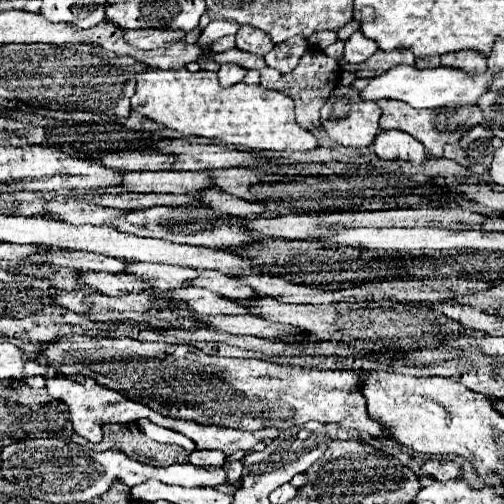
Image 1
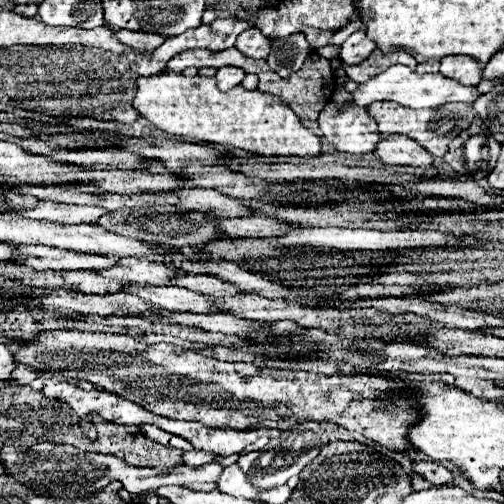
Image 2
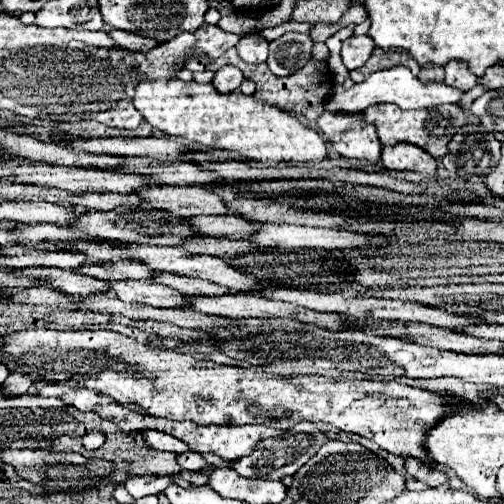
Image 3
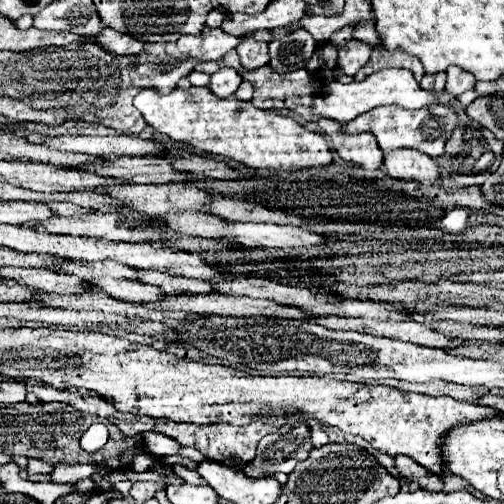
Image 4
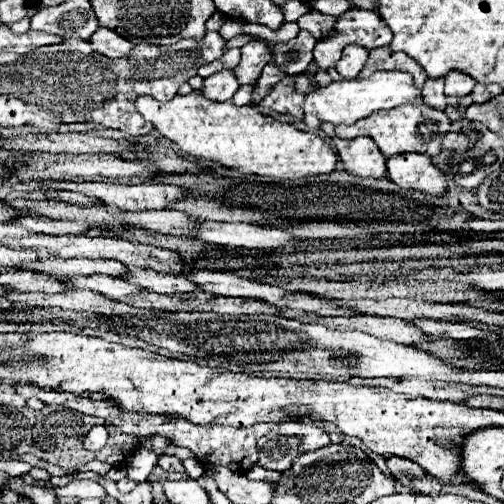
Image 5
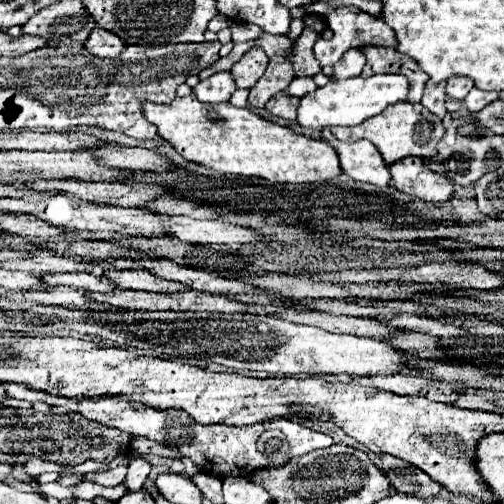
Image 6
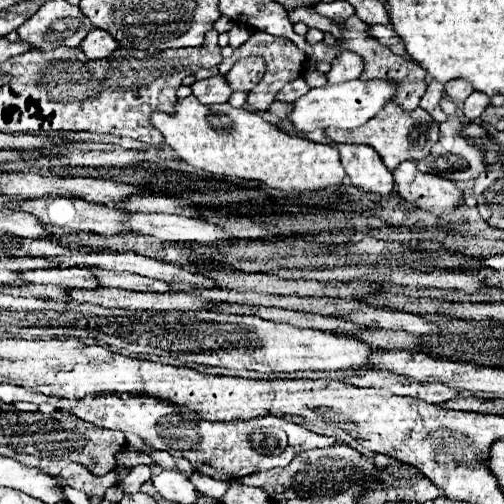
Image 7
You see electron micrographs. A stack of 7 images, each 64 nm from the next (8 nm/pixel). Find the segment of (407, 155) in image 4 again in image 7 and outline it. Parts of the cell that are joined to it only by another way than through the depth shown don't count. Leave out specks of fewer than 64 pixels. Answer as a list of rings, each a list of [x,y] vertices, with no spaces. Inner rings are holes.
[[[408,160],[396,168],[394,182],[396,192],[418,208],[426,208],[436,216],[450,214],[458,204],[462,204],[462,194],[458,186],[440,176],[424,174],[416,168],[416,160]]]

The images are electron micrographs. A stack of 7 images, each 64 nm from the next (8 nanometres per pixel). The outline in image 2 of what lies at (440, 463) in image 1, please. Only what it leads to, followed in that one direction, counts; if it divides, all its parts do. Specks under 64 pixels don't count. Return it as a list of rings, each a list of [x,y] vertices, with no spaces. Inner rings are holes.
[[[434,460],[416,462],[414,464],[414,472],[418,472],[420,476],[424,476],[434,486],[444,486],[444,484],[450,484],[452,482],[452,472],[444,464],[434,462]]]

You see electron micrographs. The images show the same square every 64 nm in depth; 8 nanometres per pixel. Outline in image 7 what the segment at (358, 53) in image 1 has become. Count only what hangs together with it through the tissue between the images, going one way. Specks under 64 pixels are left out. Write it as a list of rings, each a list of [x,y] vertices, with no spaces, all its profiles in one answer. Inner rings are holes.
[[[340,52],[338,58],[332,60],[332,70],[326,74],[328,82],[348,82],[360,76],[364,68],[364,62],[360,60],[360,56],[356,56],[354,52]]]

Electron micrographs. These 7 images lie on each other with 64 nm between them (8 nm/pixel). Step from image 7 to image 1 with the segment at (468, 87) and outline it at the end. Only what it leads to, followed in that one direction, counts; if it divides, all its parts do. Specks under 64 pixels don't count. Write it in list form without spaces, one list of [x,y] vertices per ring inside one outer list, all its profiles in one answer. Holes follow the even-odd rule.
[[[460,50],[460,52],[450,52],[442,56],[444,66],[458,66],[466,72],[484,72],[486,66],[486,56],[476,50]]]

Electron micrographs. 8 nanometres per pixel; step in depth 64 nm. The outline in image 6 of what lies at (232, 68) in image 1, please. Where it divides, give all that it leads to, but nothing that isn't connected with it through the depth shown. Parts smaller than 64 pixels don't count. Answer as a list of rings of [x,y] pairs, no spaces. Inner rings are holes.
[[[216,72],[210,78],[200,80],[200,84],[194,88],[194,94],[202,102],[228,102],[234,90],[236,90],[236,84],[230,72]]]

